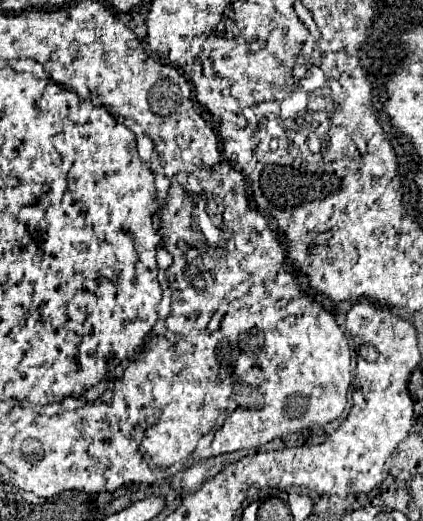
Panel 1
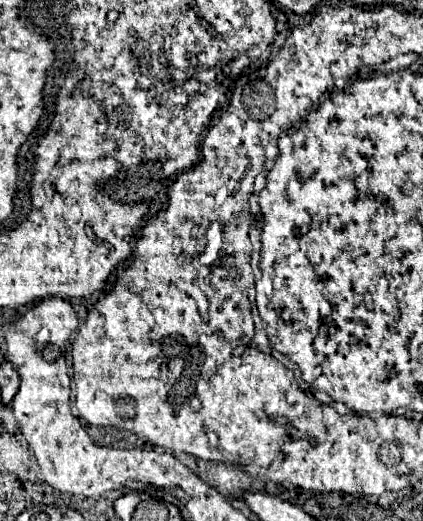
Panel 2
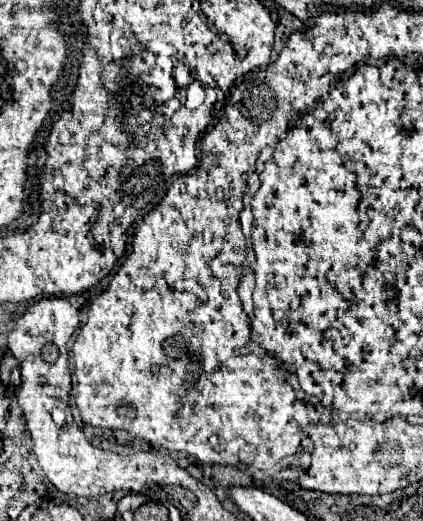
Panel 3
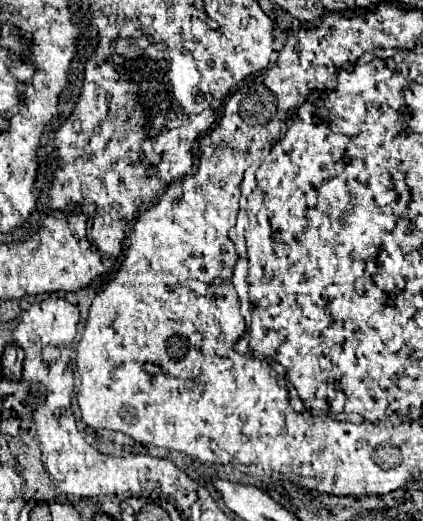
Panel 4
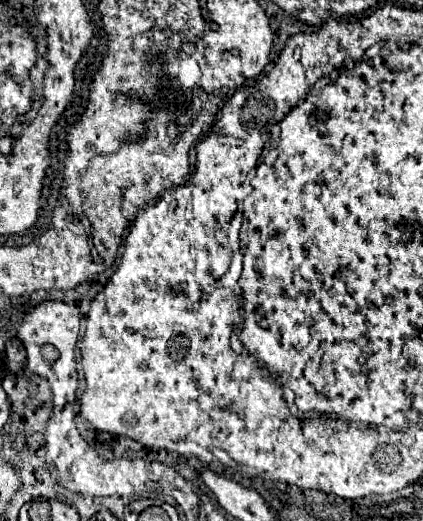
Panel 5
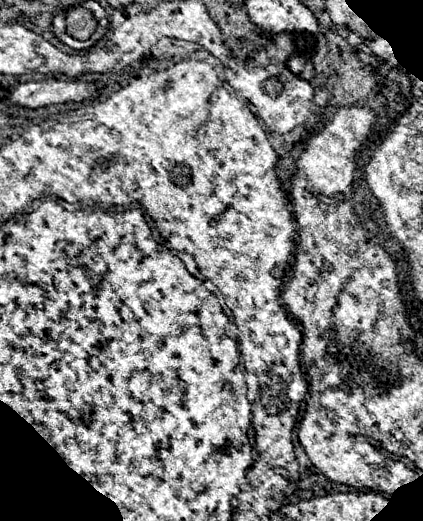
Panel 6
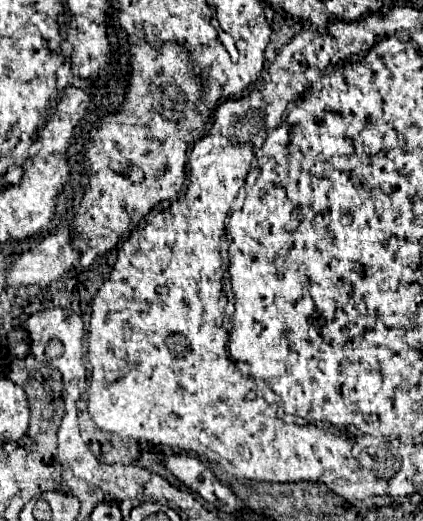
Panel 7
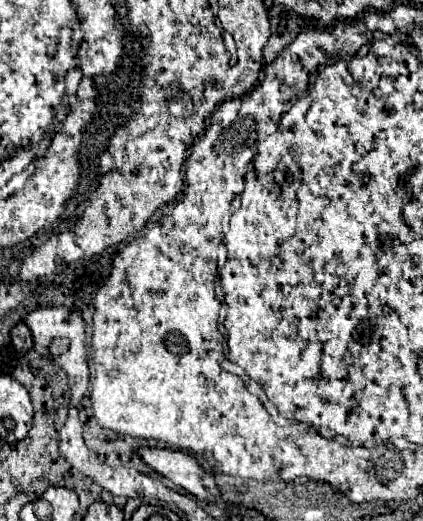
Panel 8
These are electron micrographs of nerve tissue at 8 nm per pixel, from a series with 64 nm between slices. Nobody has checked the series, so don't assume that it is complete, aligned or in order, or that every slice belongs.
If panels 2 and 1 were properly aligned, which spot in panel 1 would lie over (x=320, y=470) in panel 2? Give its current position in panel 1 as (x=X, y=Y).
(x=102, y=470)

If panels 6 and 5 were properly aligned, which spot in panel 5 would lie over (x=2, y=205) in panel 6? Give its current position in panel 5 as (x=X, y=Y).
(x=333, y=440)

